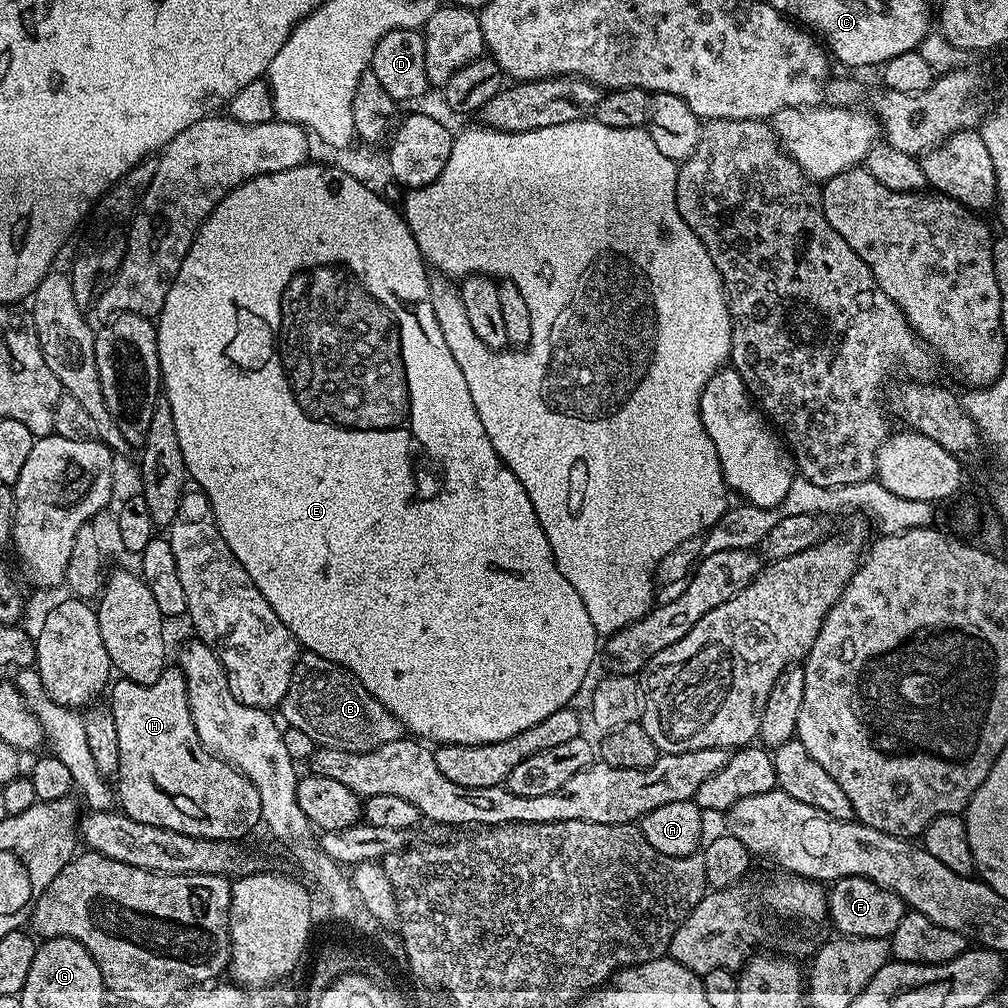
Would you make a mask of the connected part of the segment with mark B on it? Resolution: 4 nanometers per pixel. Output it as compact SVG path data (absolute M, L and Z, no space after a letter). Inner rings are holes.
M305 651L297 660L296 668L292 671L288 693L280 704L278 712L282 720L284 715L283 723L287 727L302 730L302 734L308 735L321 748L369 752L401 739L406 732L400 720L394 718L394 714L390 714L390 710L386 710L386 706L382 706L382 702L378 702L378 698L374 698L374 694L370 694L370 690L366 690L366 686L362 686L362 682L358 682L347 668L310 651Z

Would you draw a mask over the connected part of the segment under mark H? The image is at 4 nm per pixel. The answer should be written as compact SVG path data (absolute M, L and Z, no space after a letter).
M165 667L158 682L153 684L139 684L123 678L117 681L110 688L110 709L114 730L118 730L119 749L114 788L124 815L134 818L134 822L146 822L146 826L160 826L166 830L176 830L178 834L201 836L207 840L240 842L245 839L243 836L255 830L256 824L258 828L261 823L258 790L254 790L254 782L250 782L250 778L204 749L204 743L198 738L198 730L194 730L186 682L179 667Z

